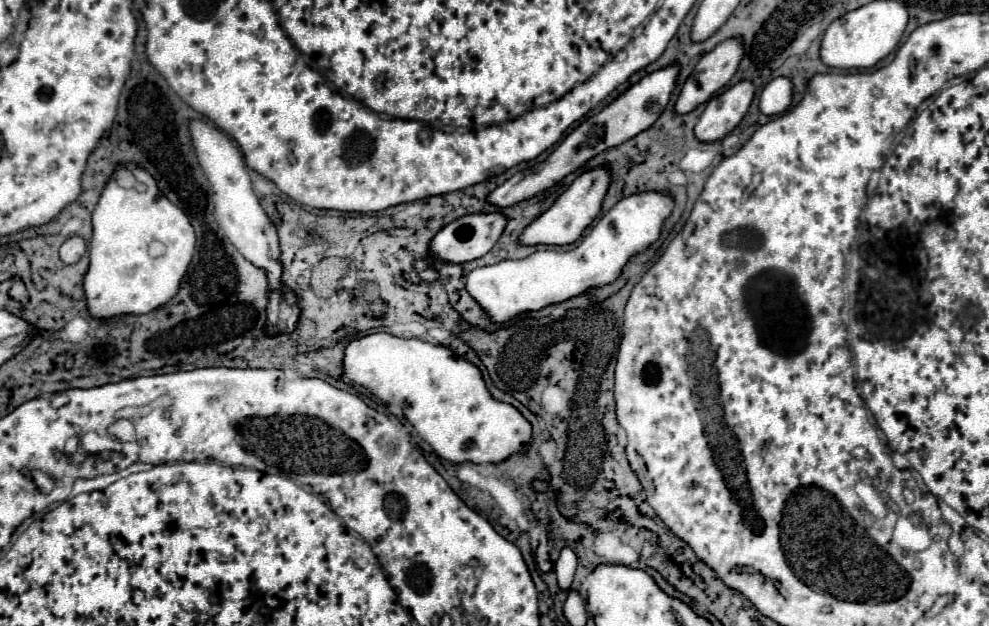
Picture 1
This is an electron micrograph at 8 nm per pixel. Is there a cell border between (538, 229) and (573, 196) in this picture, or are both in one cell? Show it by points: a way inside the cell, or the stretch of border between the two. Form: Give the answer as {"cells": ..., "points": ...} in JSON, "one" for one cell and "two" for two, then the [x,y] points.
{"cells":"one","points":[[560,218]]}

